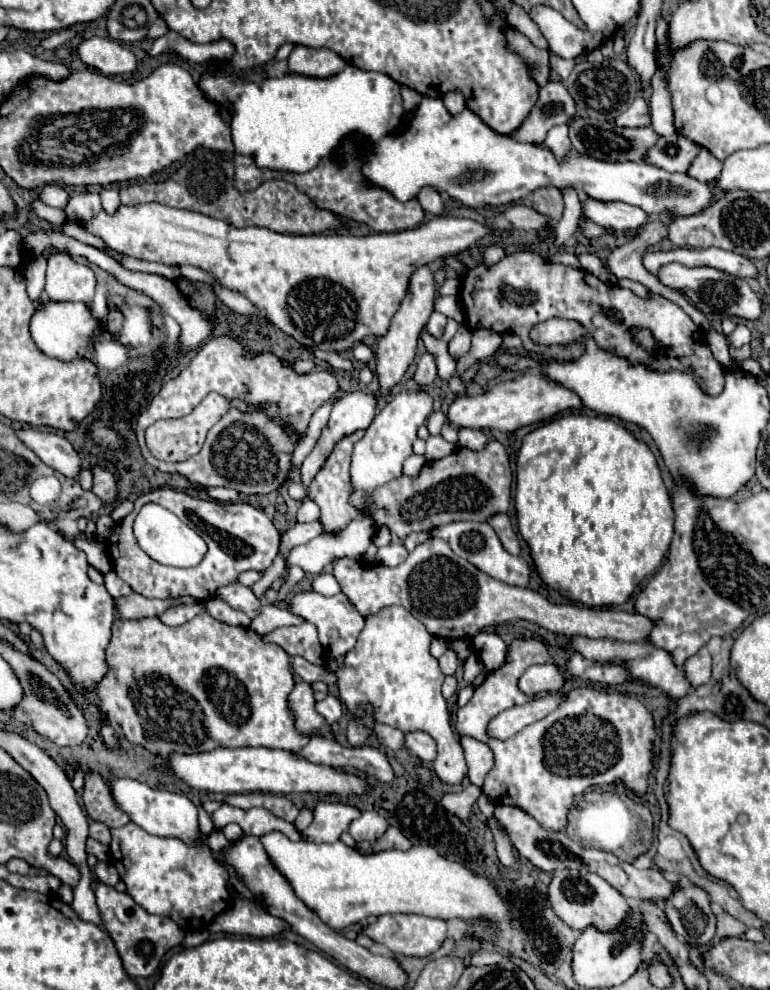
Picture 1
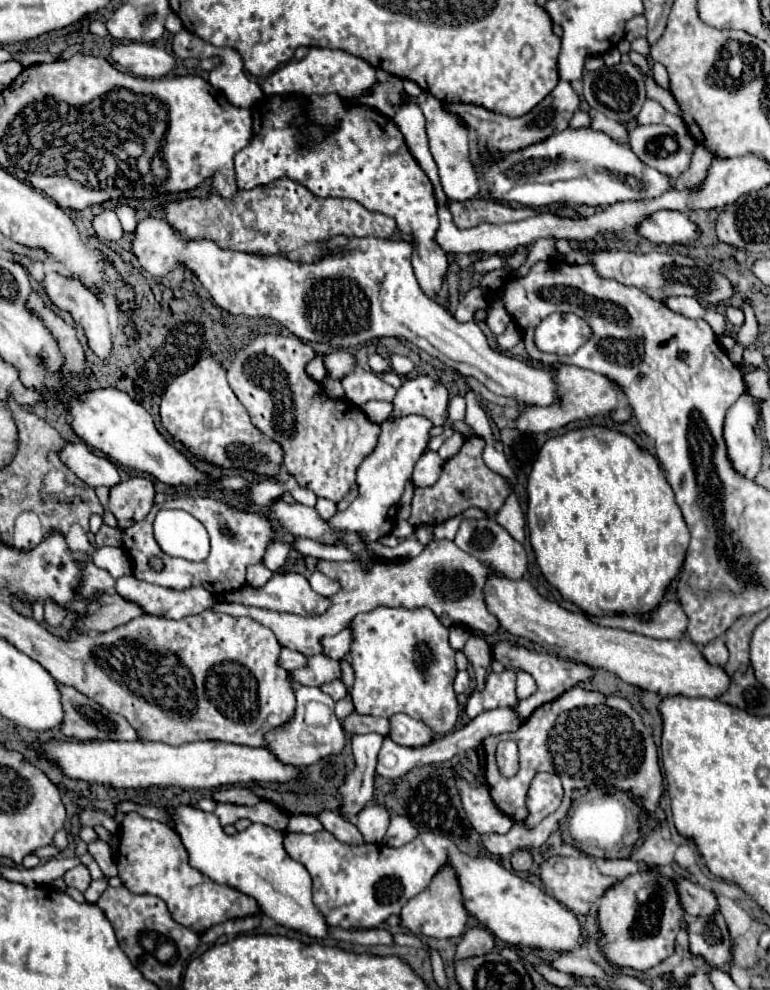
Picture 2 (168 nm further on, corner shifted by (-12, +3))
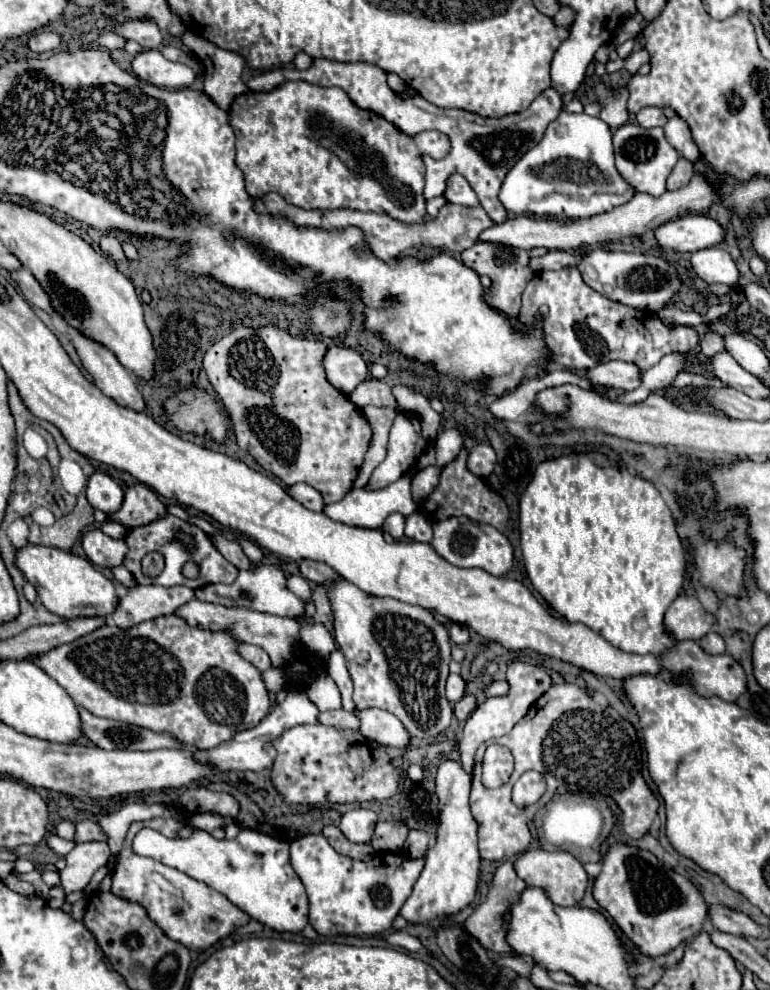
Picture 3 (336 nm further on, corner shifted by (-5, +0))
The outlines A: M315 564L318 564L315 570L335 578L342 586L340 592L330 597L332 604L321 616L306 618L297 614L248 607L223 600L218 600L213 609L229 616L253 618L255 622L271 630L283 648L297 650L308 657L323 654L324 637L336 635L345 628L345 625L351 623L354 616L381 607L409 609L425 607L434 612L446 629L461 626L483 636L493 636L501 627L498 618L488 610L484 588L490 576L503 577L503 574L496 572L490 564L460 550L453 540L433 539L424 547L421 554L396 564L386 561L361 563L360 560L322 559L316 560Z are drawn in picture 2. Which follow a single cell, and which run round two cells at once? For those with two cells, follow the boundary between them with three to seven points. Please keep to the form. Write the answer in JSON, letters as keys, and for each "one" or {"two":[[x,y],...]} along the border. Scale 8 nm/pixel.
{"A":"one"}

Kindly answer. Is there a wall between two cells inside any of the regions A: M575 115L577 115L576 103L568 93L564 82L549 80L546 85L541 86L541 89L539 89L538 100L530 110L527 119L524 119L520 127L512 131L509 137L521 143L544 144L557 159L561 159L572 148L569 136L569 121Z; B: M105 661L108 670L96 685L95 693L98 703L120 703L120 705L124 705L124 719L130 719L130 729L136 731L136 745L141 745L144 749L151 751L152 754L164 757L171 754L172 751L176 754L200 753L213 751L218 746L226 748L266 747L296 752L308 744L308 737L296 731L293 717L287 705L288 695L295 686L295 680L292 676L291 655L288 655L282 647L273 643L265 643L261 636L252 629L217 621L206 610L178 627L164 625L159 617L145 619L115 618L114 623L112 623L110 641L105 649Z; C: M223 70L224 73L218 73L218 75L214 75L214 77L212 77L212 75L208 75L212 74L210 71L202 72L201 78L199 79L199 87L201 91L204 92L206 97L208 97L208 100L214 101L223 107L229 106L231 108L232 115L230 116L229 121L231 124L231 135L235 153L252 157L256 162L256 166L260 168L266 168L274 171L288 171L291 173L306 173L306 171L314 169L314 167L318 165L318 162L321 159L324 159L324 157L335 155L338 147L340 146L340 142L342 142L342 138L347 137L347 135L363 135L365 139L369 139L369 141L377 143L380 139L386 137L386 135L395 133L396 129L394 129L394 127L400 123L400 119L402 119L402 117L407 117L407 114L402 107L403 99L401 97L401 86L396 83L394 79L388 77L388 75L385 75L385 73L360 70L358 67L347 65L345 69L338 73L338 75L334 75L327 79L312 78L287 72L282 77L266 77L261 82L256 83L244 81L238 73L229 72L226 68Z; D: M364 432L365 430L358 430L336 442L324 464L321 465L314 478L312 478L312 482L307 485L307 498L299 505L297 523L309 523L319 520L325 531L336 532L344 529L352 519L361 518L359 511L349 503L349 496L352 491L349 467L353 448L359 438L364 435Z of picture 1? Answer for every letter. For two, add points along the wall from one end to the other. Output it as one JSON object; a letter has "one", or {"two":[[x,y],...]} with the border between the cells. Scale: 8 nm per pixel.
{"A":{"two":[[568,124],[556,124],[546,134],[543,143]]},"B":"one","C":"one","D":{"two":[[307,498],[319,508],[319,520]]}}

